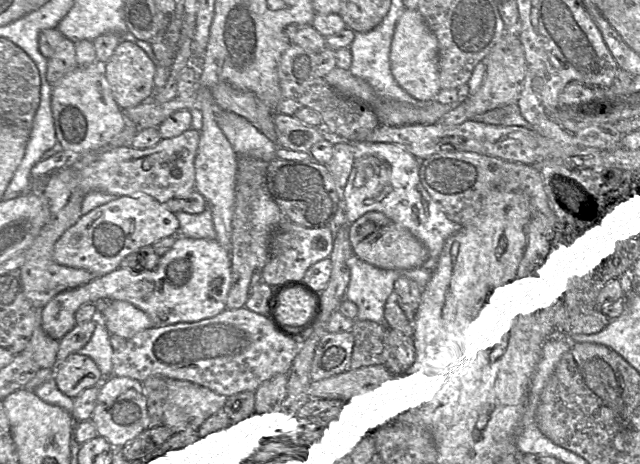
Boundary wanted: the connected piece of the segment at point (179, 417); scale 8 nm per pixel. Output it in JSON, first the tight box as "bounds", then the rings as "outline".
{"bounds":[164,380,231,442],"outline":[[[168,380],[169,395],[165,404],[164,421],[181,442],[204,441],[208,434],[224,420],[230,420],[231,408],[225,396],[218,395],[199,385]]]}

